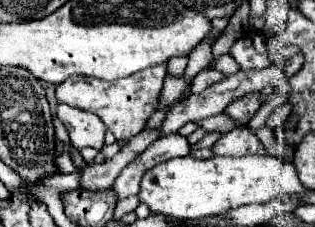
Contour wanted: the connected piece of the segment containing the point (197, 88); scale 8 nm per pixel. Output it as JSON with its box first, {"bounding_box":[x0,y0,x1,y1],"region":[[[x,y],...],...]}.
{"bounding_box":[192,67,224,95],"region":[[[214,67],[212,69],[202,69],[196,77],[194,77],[194,81],[192,81],[192,93],[194,95],[198,95],[198,93],[202,93],[206,87],[210,87],[214,81],[220,81],[224,75],[222,73],[218,73]]]}

